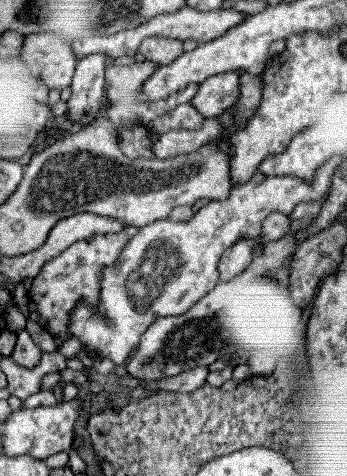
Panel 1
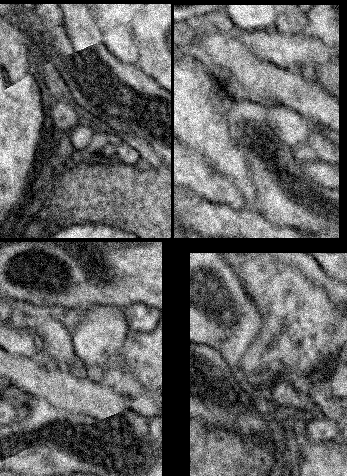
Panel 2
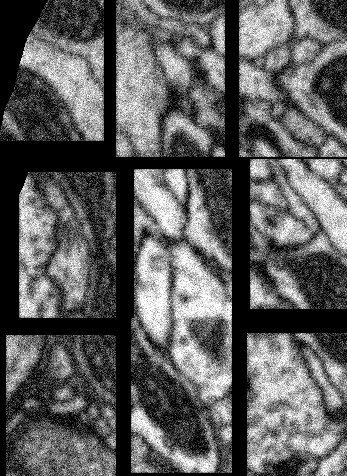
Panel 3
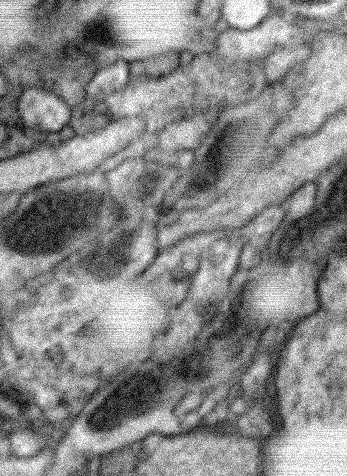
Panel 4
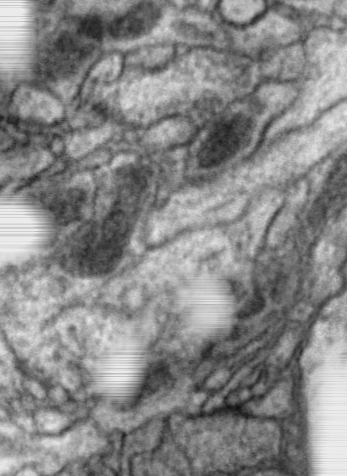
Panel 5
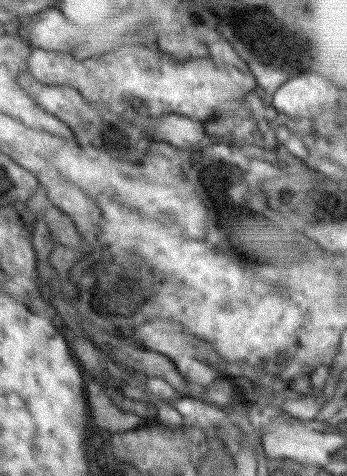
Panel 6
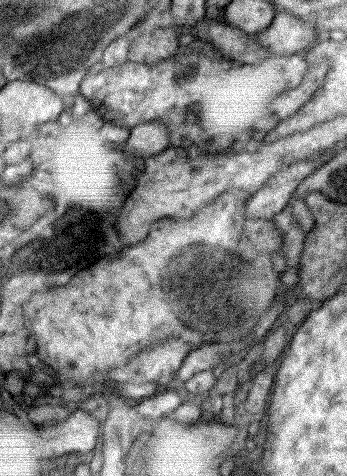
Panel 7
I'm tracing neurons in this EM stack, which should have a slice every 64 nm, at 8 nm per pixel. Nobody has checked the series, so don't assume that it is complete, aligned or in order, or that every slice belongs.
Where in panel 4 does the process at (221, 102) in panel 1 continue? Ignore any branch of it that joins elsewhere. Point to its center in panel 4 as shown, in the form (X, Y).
(186, 135)

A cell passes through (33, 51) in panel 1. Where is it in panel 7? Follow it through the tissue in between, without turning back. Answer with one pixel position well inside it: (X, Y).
(19, 107)

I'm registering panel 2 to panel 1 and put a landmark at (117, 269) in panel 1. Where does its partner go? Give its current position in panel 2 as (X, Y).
(251, 298)

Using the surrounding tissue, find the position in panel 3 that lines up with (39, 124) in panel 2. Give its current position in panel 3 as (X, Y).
(32, 364)

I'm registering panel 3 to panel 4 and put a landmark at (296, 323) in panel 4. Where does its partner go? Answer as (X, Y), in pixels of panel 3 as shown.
(59, 292)

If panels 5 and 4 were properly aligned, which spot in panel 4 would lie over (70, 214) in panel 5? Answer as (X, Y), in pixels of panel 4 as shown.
(77, 221)

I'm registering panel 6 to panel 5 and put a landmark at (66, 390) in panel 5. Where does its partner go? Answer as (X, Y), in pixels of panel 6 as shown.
(291, 378)

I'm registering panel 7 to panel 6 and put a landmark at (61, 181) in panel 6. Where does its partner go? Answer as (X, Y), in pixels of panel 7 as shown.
(273, 187)

